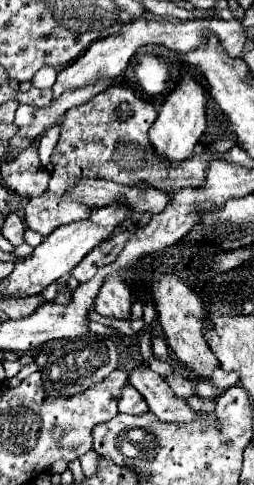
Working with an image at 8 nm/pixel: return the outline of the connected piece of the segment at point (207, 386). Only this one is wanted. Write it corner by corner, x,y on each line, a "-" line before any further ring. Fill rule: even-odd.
207,380
200,381
196,386
197,394
200,398
205,400
212,400
218,396
218,390
-
205,382
205,383
202,383

